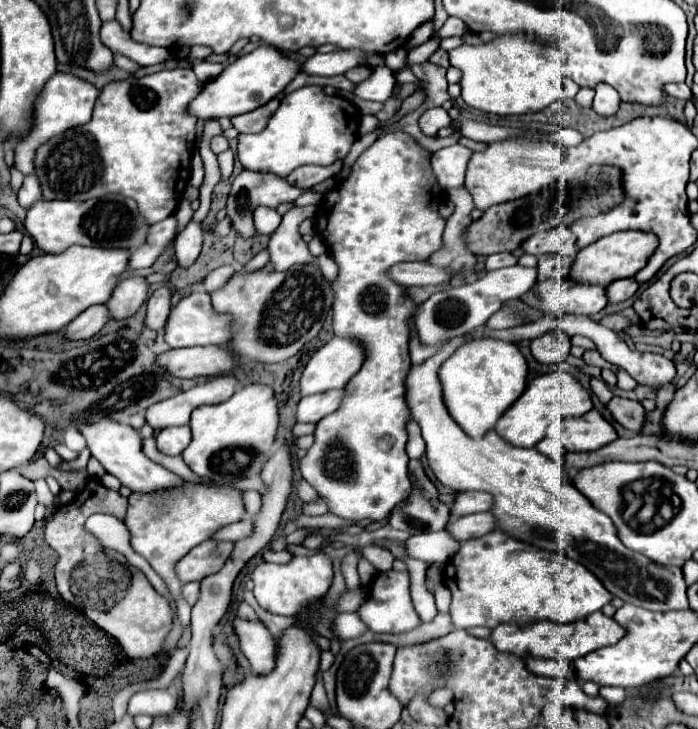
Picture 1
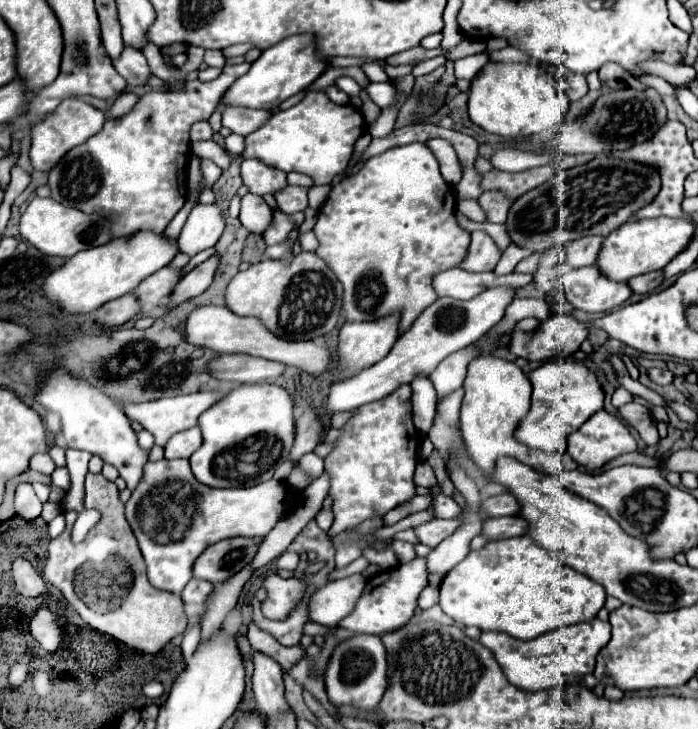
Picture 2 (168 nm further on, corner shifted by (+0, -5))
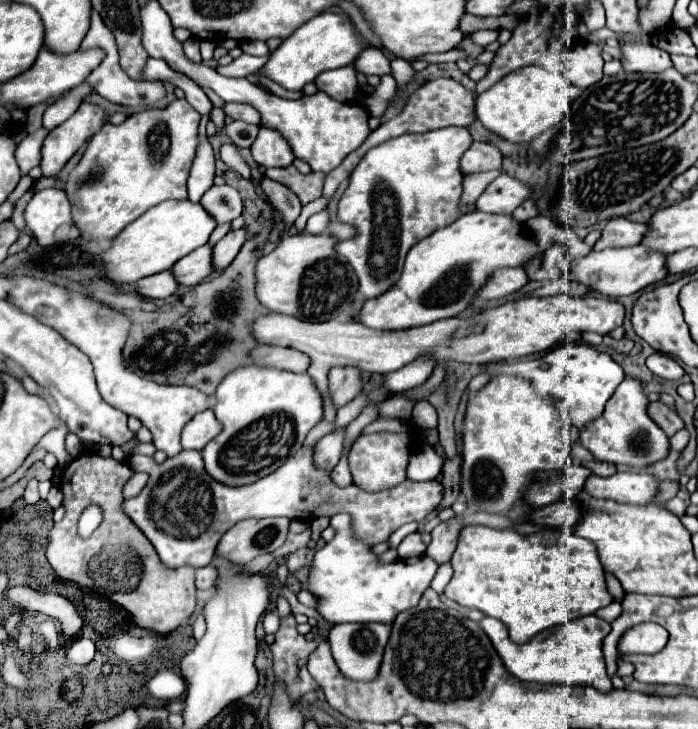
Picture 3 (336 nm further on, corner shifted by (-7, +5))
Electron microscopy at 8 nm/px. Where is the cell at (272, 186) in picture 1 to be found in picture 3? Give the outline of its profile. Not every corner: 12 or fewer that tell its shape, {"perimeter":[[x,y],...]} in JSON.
{"perimeter":[[261,128],[251,146],[263,168],[287,168],[293,152],[285,138]]}

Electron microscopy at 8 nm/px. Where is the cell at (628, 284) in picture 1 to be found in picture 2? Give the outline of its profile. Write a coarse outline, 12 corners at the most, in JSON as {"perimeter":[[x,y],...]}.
{"perimeter":[[648,272],[628,280],[634,294],[648,294],[664,280],[664,272]]}

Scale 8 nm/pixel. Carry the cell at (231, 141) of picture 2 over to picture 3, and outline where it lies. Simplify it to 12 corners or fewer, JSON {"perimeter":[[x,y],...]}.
{"perimeter":[[241,120],[225,126],[225,134],[237,148],[250,148],[258,125]]}

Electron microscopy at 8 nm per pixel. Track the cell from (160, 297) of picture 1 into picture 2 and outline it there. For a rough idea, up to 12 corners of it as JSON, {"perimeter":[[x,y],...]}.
{"perimeter":[[210,256],[180,280],[168,308],[202,294],[212,284],[218,256]]}

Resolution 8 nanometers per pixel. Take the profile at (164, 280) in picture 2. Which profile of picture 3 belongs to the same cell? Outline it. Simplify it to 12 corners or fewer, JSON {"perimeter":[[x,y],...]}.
{"perimeter":[[201,246],[169,270],[179,286],[197,286],[211,272],[211,246]]}

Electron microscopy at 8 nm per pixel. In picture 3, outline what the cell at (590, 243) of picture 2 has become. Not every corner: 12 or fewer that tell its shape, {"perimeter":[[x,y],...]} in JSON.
{"perimeter":[[627,218],[605,224],[595,250],[635,246],[645,234],[645,224]]}

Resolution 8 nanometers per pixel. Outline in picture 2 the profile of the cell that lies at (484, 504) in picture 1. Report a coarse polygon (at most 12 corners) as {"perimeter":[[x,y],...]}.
{"perimeter":[[508,492],[482,502],[488,516],[516,516],[518,500]]}

